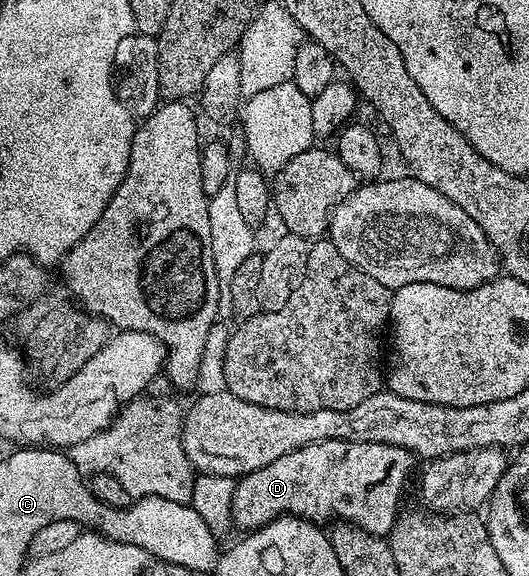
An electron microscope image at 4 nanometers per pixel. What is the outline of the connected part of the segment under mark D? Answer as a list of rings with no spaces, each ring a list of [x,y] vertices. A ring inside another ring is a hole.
[[[319,441],[303,445],[291,453],[283,453],[279,461],[263,465],[251,473],[240,476],[233,484],[231,497],[231,523],[241,533],[257,531],[275,521],[280,515],[295,515],[311,523],[325,525],[328,519],[352,524],[354,527],[382,537],[388,536],[397,520],[401,503],[401,490],[405,478],[413,471],[415,456],[402,447],[378,443],[352,443],[351,441]]]

